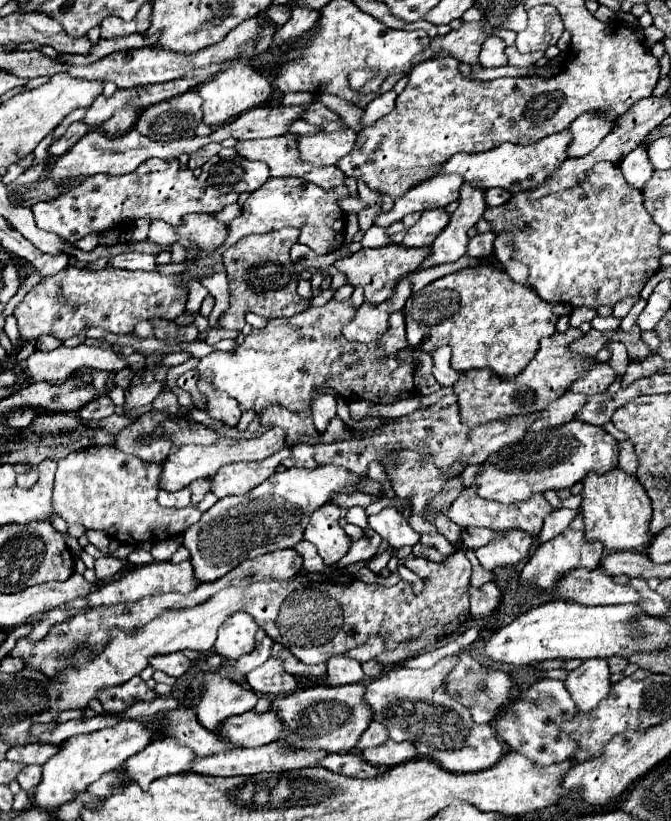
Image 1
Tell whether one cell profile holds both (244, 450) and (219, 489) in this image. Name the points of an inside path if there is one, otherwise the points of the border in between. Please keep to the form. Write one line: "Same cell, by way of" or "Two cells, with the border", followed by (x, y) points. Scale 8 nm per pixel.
Two cells, with the border (212, 478), (225, 465), (262, 461), (269, 457), (269, 455), (286, 448)

